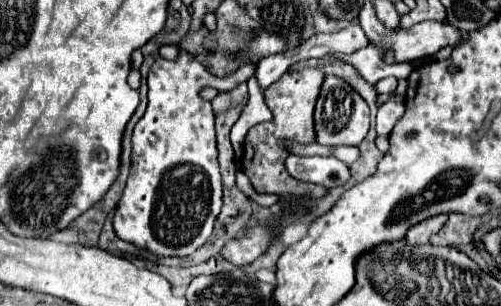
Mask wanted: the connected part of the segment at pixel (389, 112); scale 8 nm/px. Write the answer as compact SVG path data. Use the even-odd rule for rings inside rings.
M389 99L387 105L379 107L379 111L377 111L377 135L387 137L395 125L395 121L403 115L403 111L405 111L403 99Z

